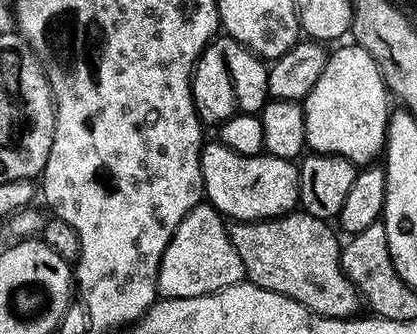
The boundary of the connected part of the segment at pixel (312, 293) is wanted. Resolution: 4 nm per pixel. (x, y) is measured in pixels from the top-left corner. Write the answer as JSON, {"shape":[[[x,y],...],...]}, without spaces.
{"shape":[[[292,212],[281,218],[262,218],[259,222],[232,221],[231,243],[241,256],[246,281],[254,286],[289,296],[314,314],[326,318],[349,318],[361,306],[359,291],[345,276],[339,263],[341,238],[331,231],[330,221]]]}

